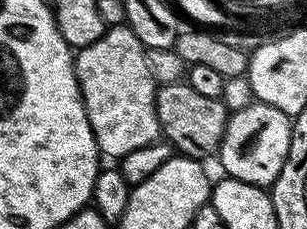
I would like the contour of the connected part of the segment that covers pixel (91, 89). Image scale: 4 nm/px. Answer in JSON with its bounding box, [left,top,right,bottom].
[74,25,160,159]

